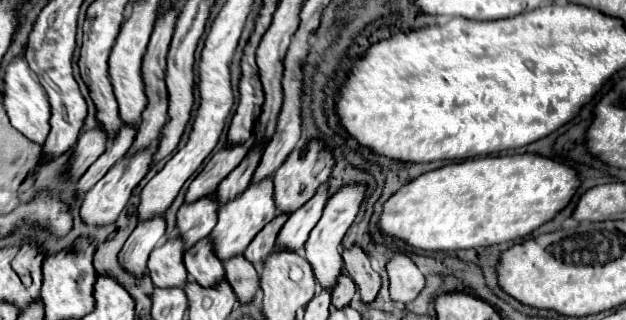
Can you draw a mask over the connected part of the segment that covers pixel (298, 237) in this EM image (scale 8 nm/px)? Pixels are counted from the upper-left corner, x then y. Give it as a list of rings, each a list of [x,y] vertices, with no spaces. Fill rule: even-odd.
[[[320,190],[310,202],[306,202],[306,206],[302,206],[296,214],[290,214],[286,224],[282,226],[278,238],[276,238],[276,246],[274,252],[302,252],[310,230],[318,224],[324,204],[326,204],[326,192]],[[290,244],[290,246],[288,246]]]

